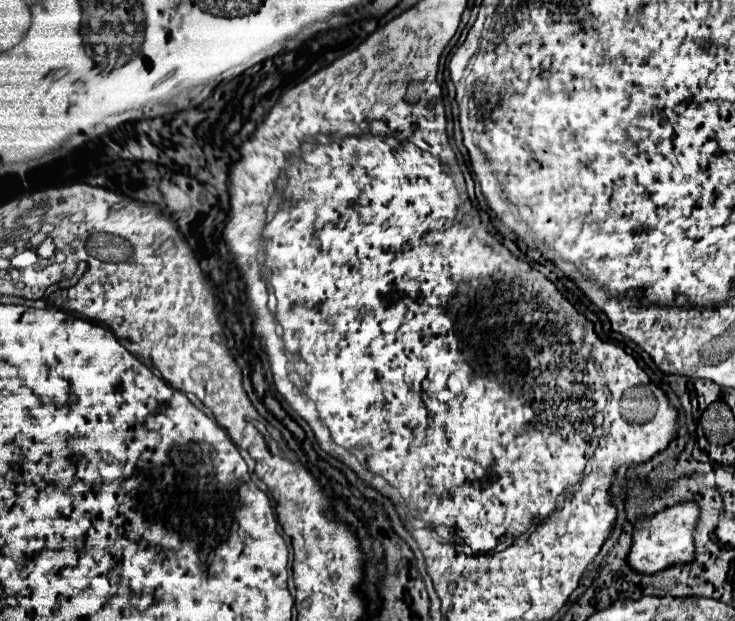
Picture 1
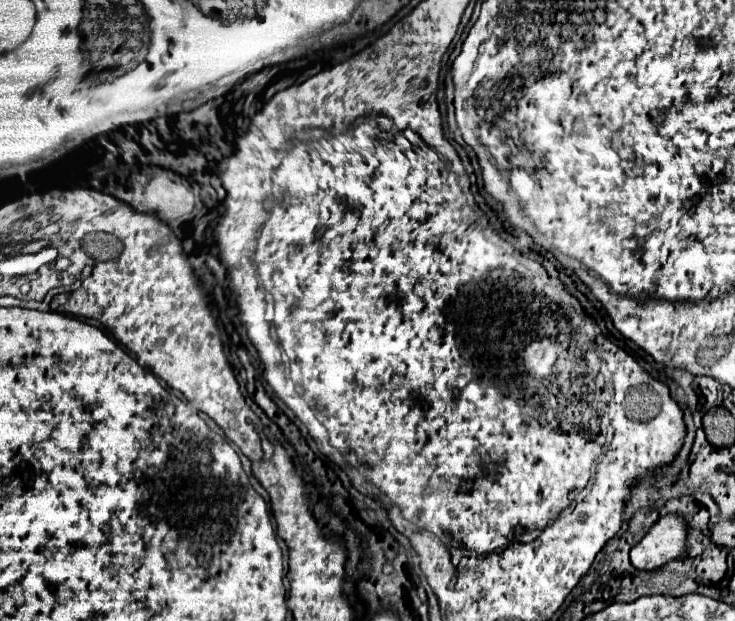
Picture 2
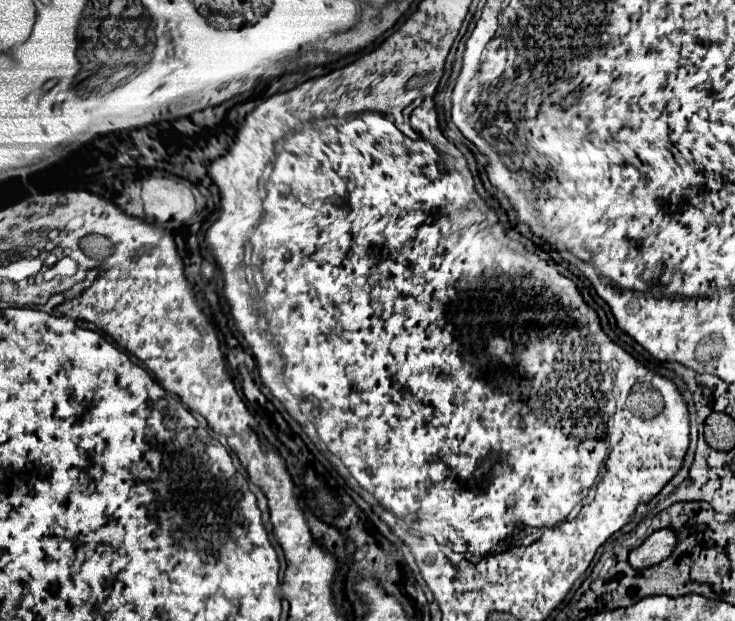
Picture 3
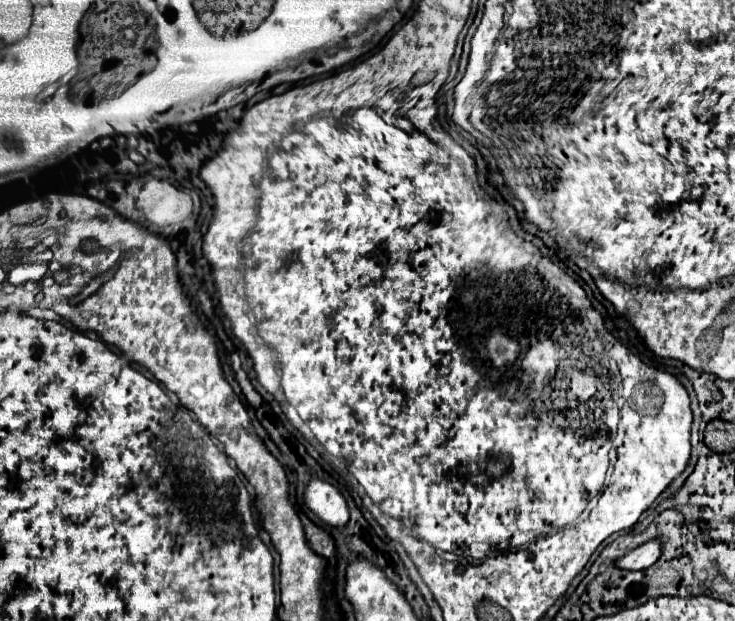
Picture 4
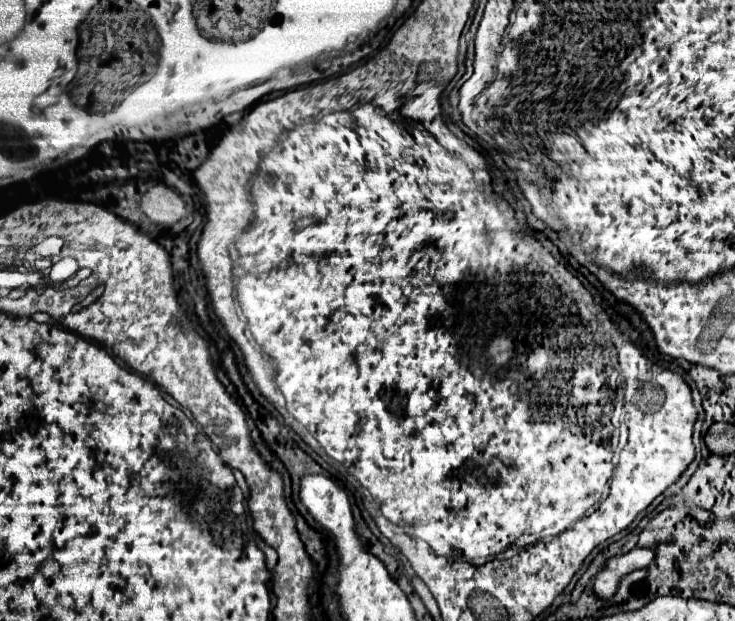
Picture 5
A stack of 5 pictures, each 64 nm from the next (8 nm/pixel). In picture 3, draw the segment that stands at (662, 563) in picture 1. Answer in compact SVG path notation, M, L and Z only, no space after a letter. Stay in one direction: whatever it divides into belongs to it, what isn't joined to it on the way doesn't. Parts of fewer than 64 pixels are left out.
M660 528L652 532L638 548L630 550L628 562L634 568L650 568L654 564L660 564L674 552L674 544L678 544L678 538L674 536L672 528Z

